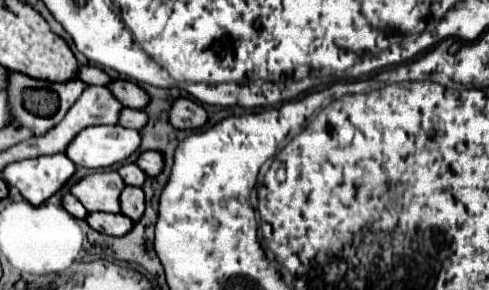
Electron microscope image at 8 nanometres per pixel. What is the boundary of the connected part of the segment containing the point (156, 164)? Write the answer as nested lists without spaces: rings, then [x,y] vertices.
[[[143,152],[137,158],[137,166],[147,174],[147,176],[157,176],[163,168],[163,158],[159,152]]]

